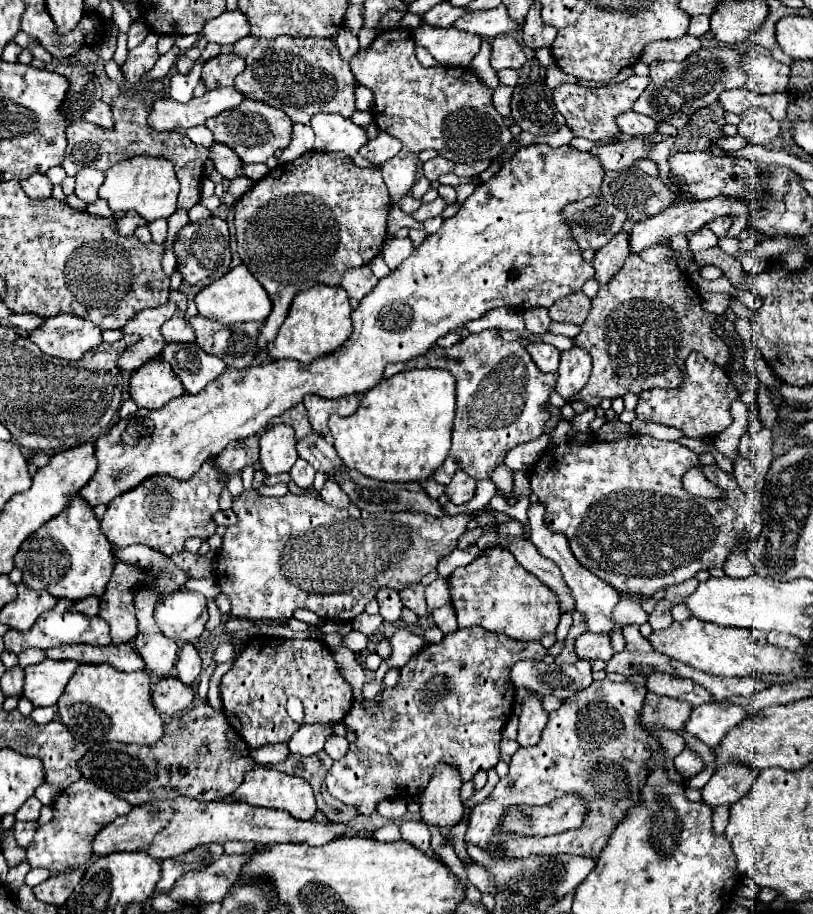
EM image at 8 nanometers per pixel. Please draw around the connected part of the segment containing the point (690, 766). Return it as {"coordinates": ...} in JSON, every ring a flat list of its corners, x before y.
{"coordinates":[[684,748,684,750,674,758,674,766,676,766,676,770,678,770,684,778,690,778,690,776,698,774,698,772,704,768,704,762,702,762,702,758,700,758,694,750]]}

